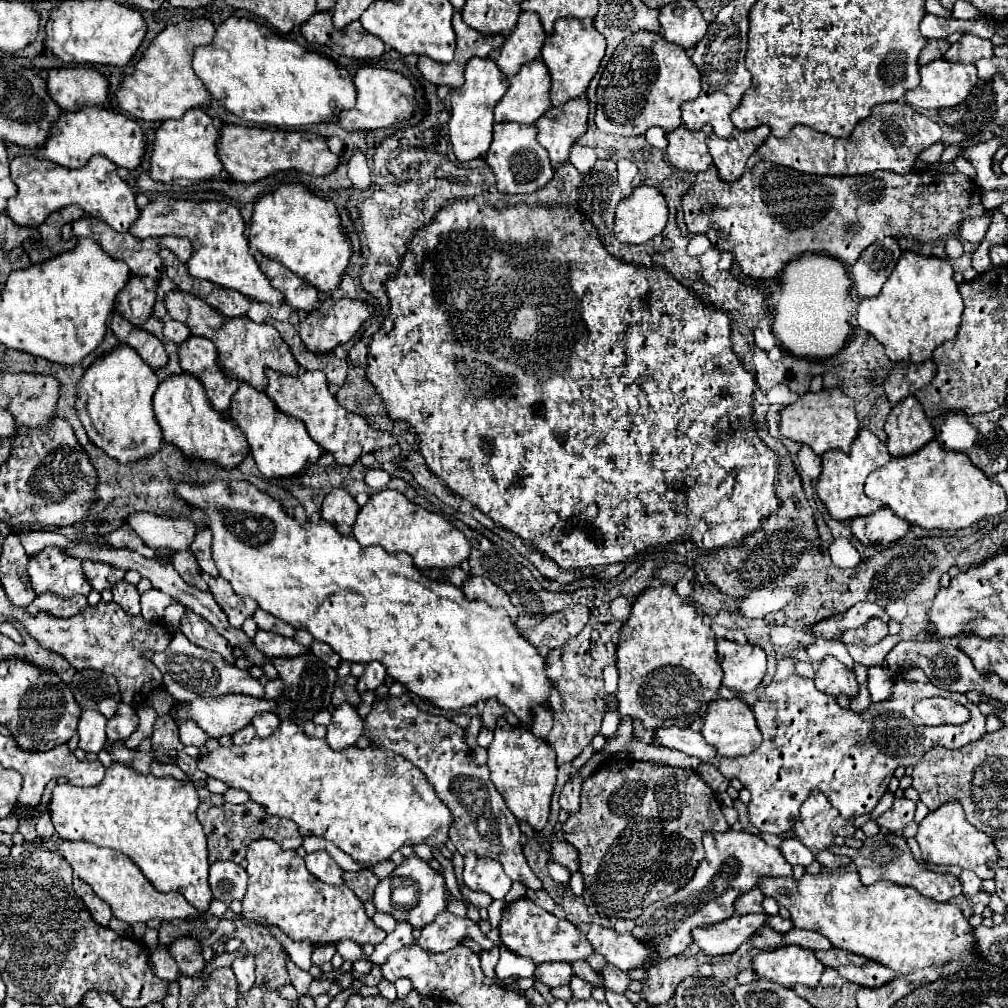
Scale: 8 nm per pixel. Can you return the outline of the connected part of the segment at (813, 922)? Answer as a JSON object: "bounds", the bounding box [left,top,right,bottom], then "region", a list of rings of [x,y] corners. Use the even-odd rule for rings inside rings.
{"bounds":[759,873,989,975],"region":[[[805,873],[799,881],[793,877],[763,877],[759,889],[771,895],[791,913],[799,929],[813,929],[825,935],[833,947],[873,959],[897,975],[909,975],[923,967],[941,967],[957,961],[963,969],[987,969],[989,963],[977,951],[973,927],[953,903],[931,901],[911,887],[887,881],[865,887],[853,873]]]}

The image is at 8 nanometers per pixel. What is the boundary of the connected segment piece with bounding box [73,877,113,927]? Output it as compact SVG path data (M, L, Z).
M77 877L73 879L73 887L75 887L75 893L83 899L87 911L91 911L93 919L95 919L99 925L105 927L105 925L113 919L109 905L107 905L105 901L101 901L99 897L95 897L95 893L91 891L91 887L87 887L87 883L83 883L83 881L77 879Z

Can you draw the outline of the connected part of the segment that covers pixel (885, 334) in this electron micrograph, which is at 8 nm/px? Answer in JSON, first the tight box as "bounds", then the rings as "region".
{"bounds":[857,251,965,363],"region":[[[905,251],[881,293],[859,305],[857,323],[885,347],[885,355],[893,363],[921,363],[931,359],[939,345],[955,339],[963,309],[965,305],[953,281],[951,265],[945,259],[917,257]]]}

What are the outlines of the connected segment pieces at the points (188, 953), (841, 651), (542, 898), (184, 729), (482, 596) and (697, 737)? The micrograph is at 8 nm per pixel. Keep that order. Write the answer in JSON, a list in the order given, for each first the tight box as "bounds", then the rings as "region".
[{"bounds":[169,937,205,977],"region":[[[179,937],[179,939],[175,939],[175,943],[171,943],[169,953],[183,975],[189,975],[189,977],[201,975],[201,971],[205,967],[205,959],[201,955],[201,945],[197,943],[197,939]]]},{"bounds":[807,639,854,671],"region":[[[817,639],[813,645],[807,647],[807,653],[809,653],[809,659],[811,659],[813,663],[819,663],[819,661],[825,659],[825,657],[835,657],[835,659],[839,659],[841,663],[845,663],[845,667],[852,671],[854,670],[854,661],[849,657],[847,647],[845,647],[841,641]]]},{"bounds":[527,889,555,913],"region":[[[529,889],[529,891],[527,891],[527,897],[529,897],[535,905],[543,907],[543,909],[545,909],[545,911],[549,911],[549,913],[555,909],[555,901],[547,895],[547,891],[545,891],[545,889],[539,889],[539,891],[531,891],[531,889]]]},{"bounds":[179,721,207,747],"region":[[[183,721],[183,723],[179,723],[179,735],[181,735],[181,743],[183,743],[183,745],[203,747],[205,741],[207,741],[207,735],[205,735],[193,721]]]},{"bounds":[461,575,517,621],"region":[[[469,575],[469,579],[461,585],[461,591],[463,591],[463,595],[467,599],[479,599],[479,601],[489,603],[491,607],[503,607],[503,609],[507,609],[509,617],[513,621],[517,621],[517,611],[511,605],[509,595],[501,587],[497,587],[491,579],[487,579],[483,575]]]},{"bounds":[655,727,715,763],"region":[[[667,727],[667,729],[657,729],[655,739],[661,747],[667,749],[677,749],[687,755],[695,755],[705,763],[715,763],[715,749],[705,743],[703,735],[691,729],[679,729],[679,727]]]}]

